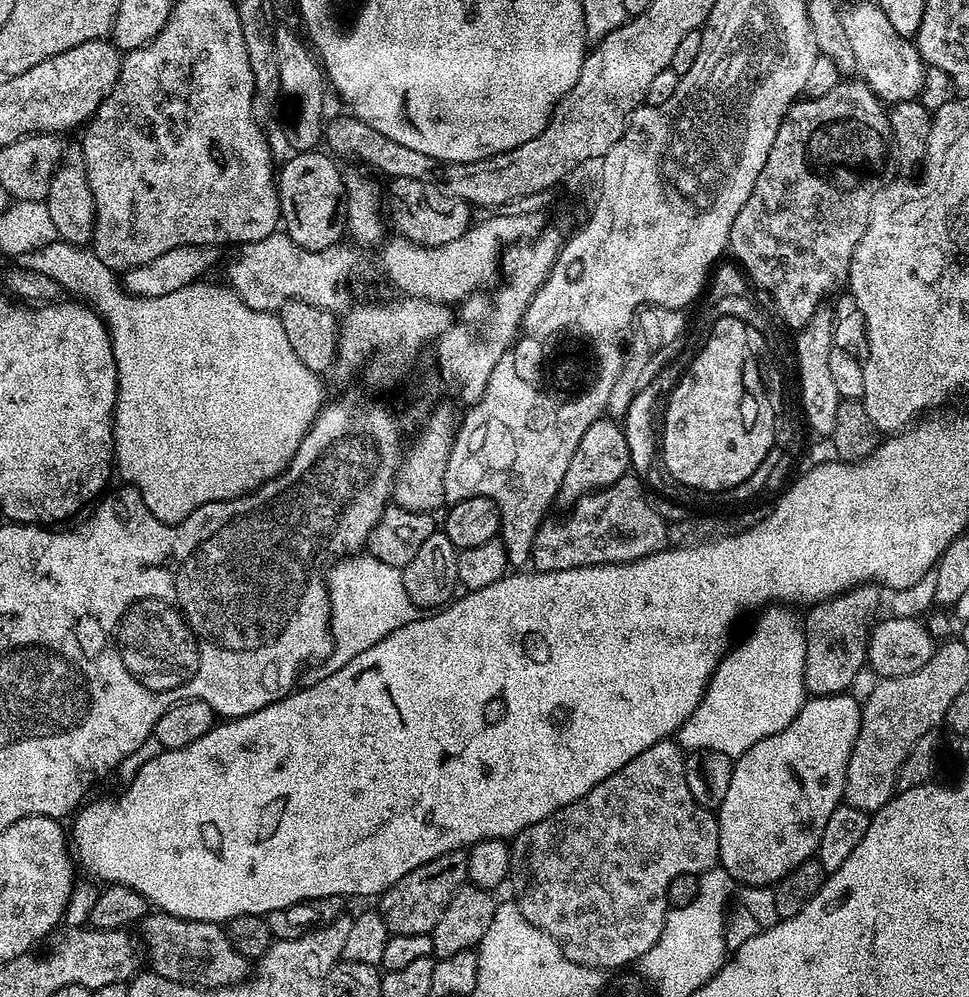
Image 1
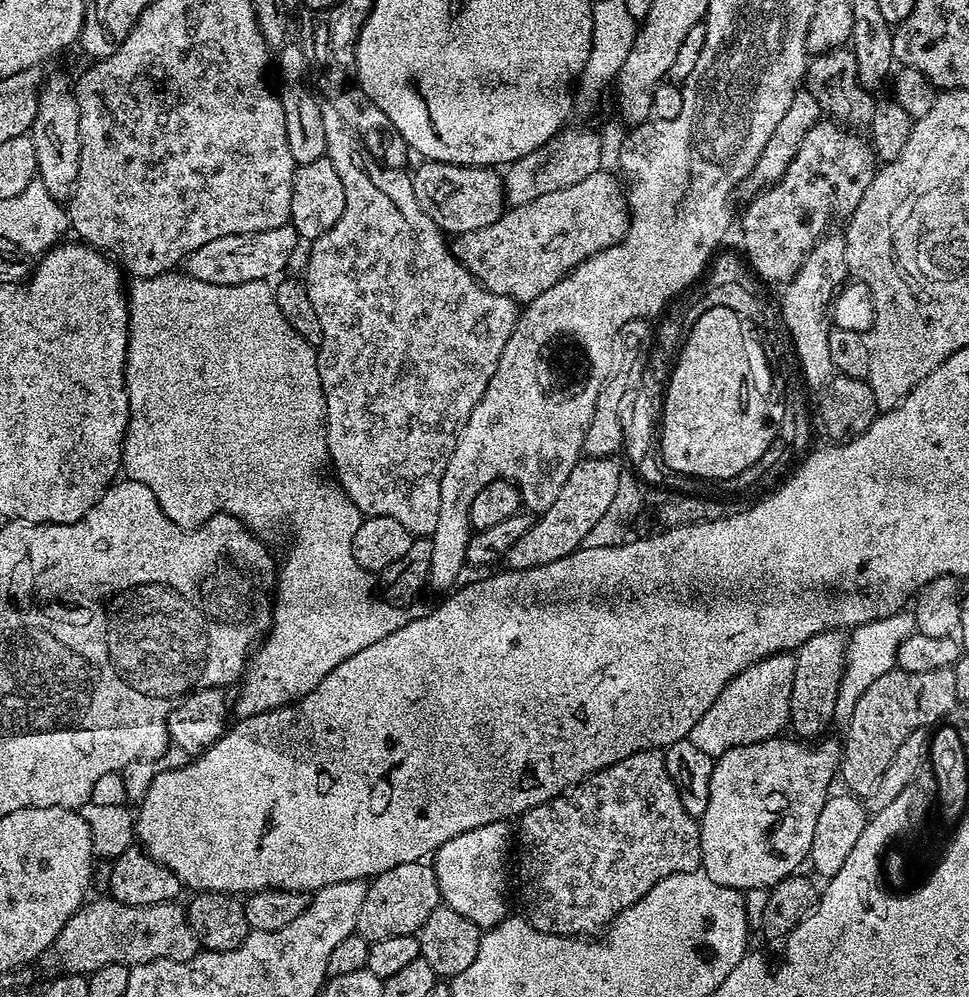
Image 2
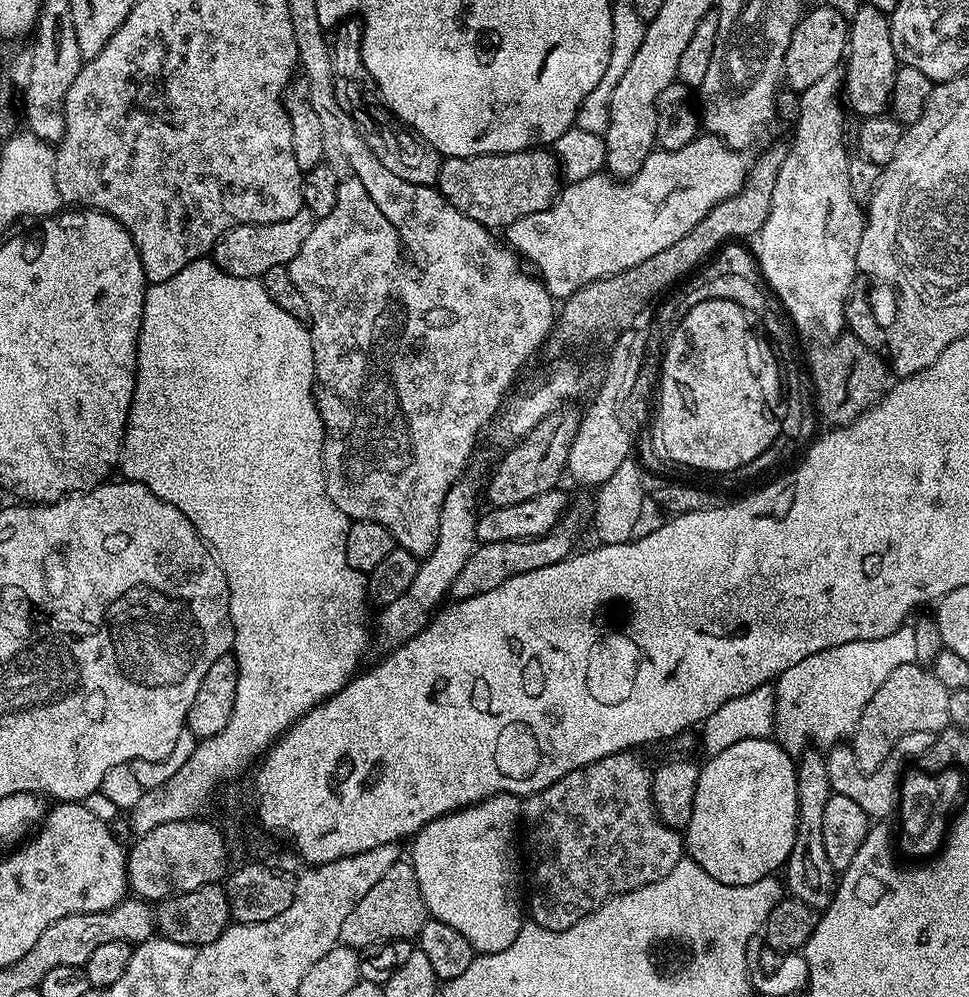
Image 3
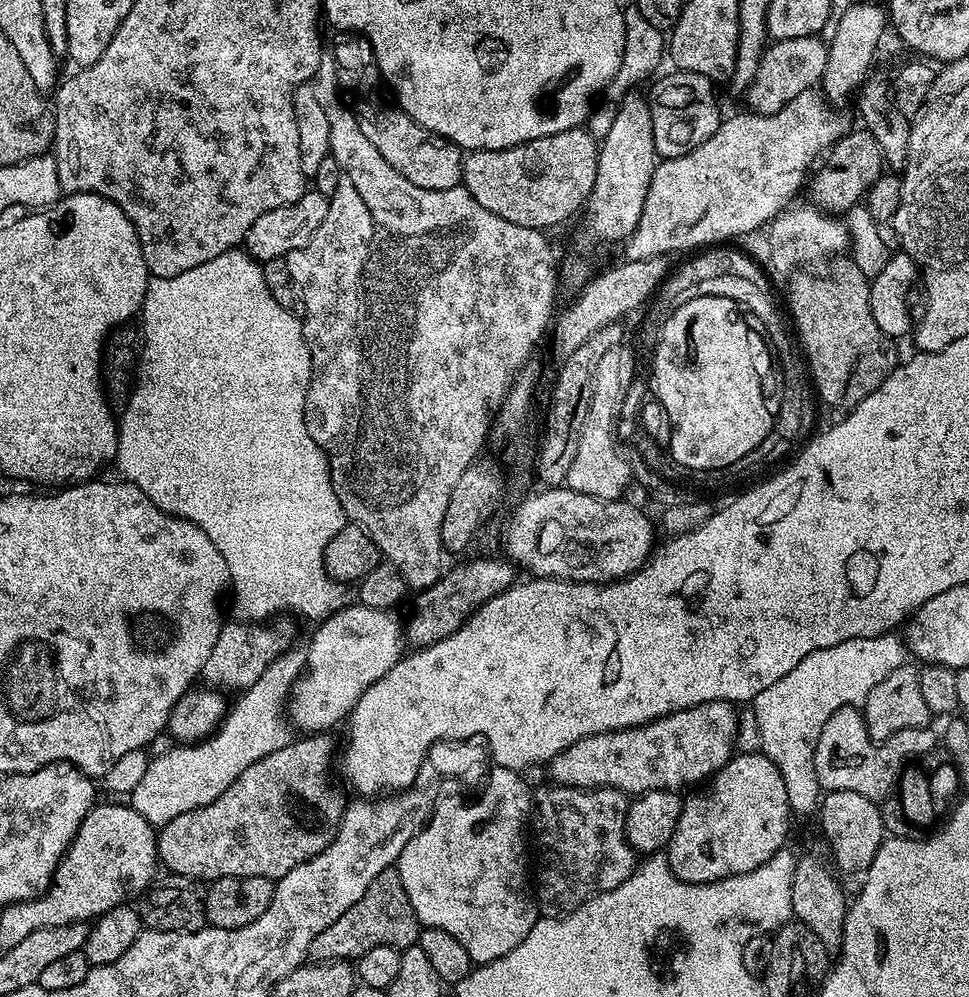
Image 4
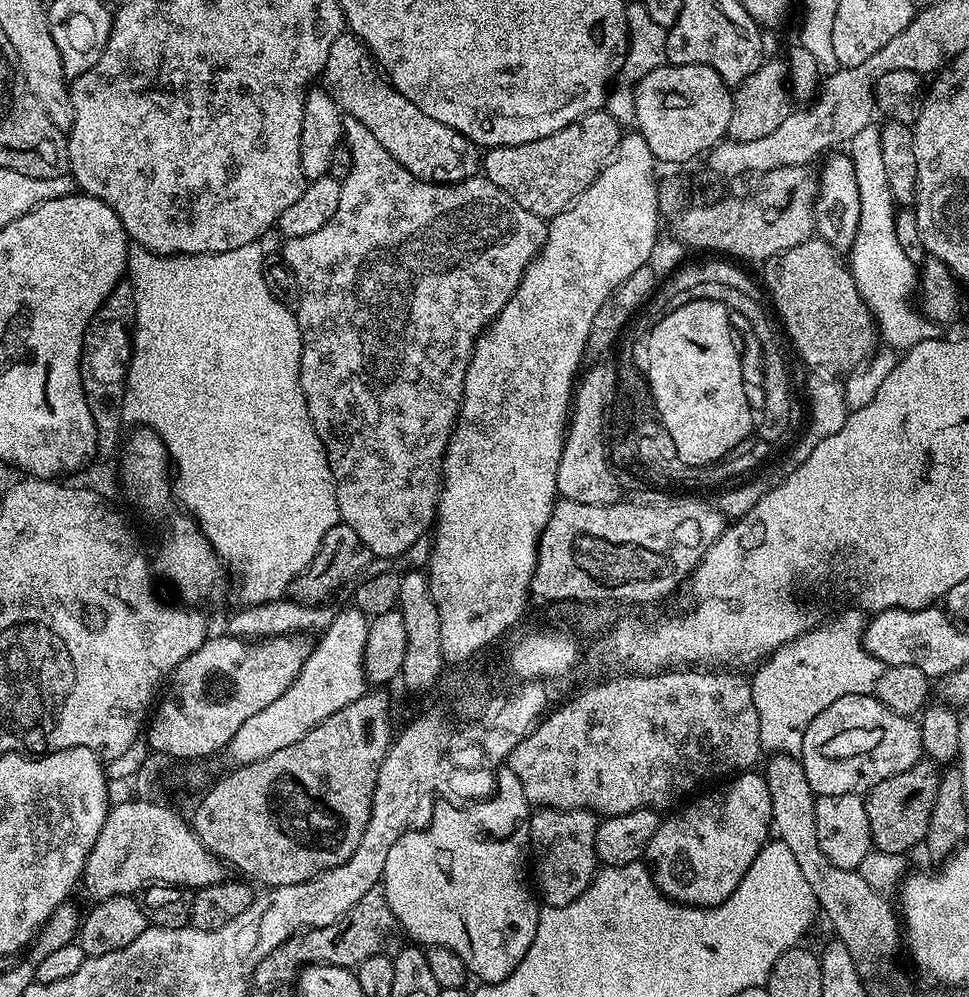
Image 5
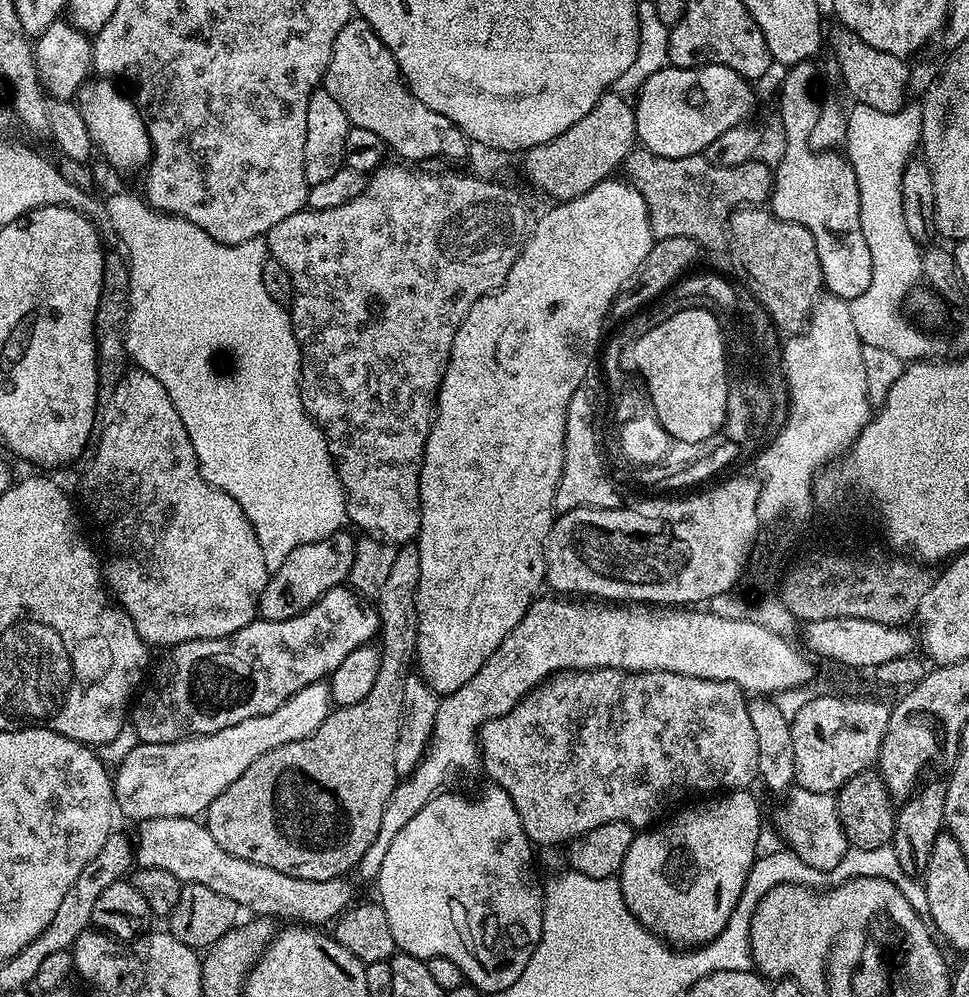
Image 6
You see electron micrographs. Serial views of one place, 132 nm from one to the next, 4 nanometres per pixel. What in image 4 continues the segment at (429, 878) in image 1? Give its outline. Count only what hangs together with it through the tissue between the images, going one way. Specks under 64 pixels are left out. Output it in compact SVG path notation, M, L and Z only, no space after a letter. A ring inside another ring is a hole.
M395 866L382 870L370 886L366 886L366 894L338 922L326 926L318 938L312 943L311 959L316 962L326 960L359 960L366 950L374 950L374 946L394 946L401 950L411 948L420 939L422 925L414 914L414 906L410 906L410 898L406 898L406 890L402 886L400 871Z

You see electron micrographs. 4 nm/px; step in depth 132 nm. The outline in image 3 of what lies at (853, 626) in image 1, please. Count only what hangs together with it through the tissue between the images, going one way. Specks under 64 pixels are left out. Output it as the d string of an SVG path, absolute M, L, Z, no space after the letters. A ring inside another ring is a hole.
M805 750L799 754L796 760L796 797L798 798L798 822L796 823L796 833L794 834L794 850L790 850L790 858L788 859L786 865L786 873L788 872L788 884L786 880L786 888L788 888L793 897L802 902L806 902L810 907L823 910L827 908L829 902L832 900L833 896L836 894L836 885L838 883L838 872L830 866L830 858L826 855L826 846L824 845L823 835L822 835L822 818L824 818L824 811L826 810L826 802L830 802L830 798L834 795L832 787L830 786L830 778L828 777L828 771L826 770L826 756L823 751L812 752L813 750Z

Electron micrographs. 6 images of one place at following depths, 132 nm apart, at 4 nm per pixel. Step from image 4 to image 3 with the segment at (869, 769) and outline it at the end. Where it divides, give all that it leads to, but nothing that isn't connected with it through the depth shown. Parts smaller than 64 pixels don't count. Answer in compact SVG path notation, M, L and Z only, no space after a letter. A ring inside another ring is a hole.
M915 732L914 734L906 734L906 738L902 738L896 743L896 751L889 756L887 766L874 770L873 772L863 772L858 766L858 762L854 758L851 747L848 746L832 746L826 752L826 770L830 778L830 786L833 793L838 796L851 798L854 802L858 802L858 806L862 806L862 810L873 821L884 822L889 818L888 815L895 813L898 808L898 793L900 790L902 772L896 769L900 760L912 760L915 756L931 753L934 742L936 741L936 733L934 732Z

